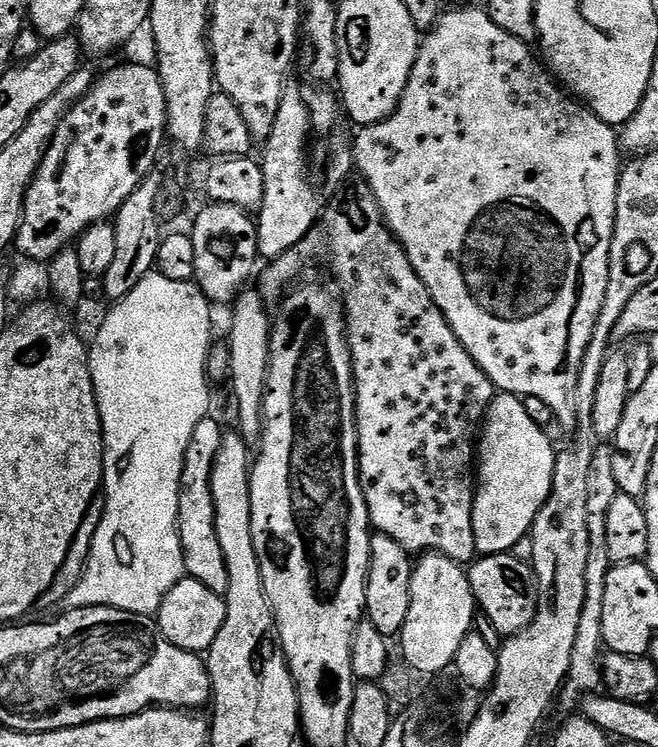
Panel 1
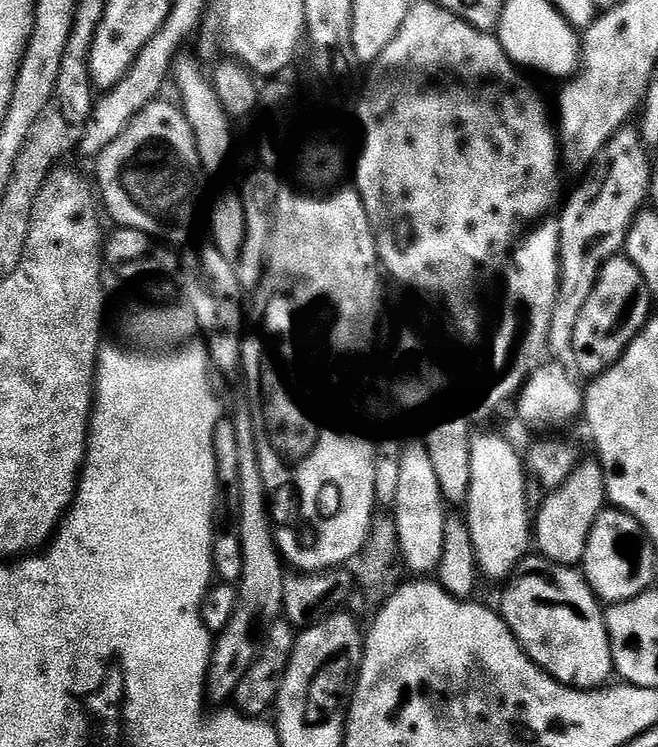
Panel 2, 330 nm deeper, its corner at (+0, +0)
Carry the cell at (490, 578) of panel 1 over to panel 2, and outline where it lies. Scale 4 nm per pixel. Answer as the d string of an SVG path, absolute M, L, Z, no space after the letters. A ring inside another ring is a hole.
M559 566L548 571L552 572L532 572L521 580L511 581L512 586L504 592L504 621L510 626L527 656L559 684L564 684L567 688L599 690L614 676L612 638L608 633L605 609L579 571Z

